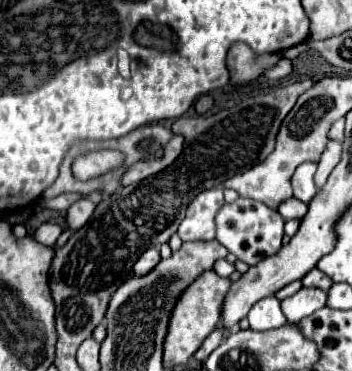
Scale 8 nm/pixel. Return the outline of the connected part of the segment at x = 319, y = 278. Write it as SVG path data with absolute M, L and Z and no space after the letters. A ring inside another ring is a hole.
M313 268L309 274L305 274L303 276L303 286L317 286L317 288L321 288L321 290L329 290L331 288L331 280L329 280L329 276L325 276L321 270L317 270L317 268Z

